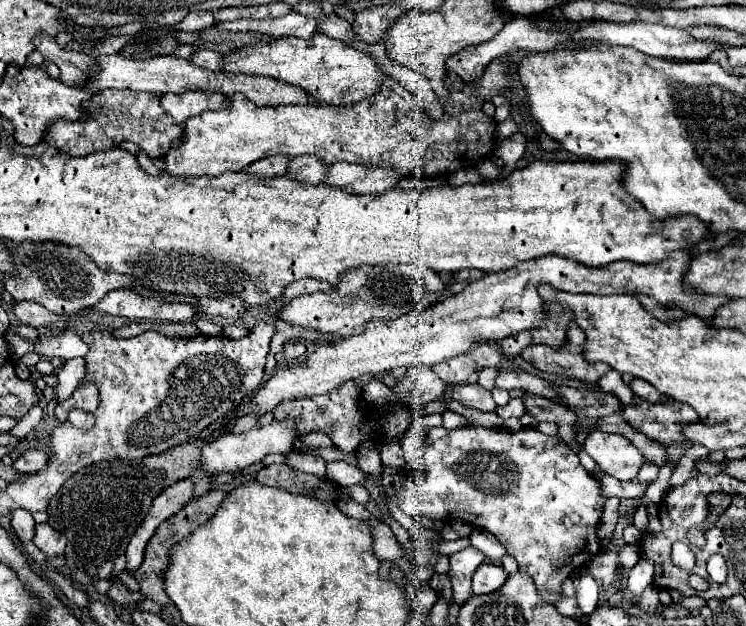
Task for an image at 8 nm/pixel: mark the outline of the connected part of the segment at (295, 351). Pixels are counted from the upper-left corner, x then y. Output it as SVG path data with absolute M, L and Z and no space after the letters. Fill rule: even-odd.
M289 341L289 343L285 343L285 359L287 359L287 361L289 361L289 359L299 359L299 357L303 357L305 351L307 351L307 347L305 347L303 343L299 343L299 341Z

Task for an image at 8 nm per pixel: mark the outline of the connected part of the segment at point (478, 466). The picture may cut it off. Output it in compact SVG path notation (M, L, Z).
M465 425L455 431L435 427L429 431L429 443L423 455L425 471L421 475L409 469L405 471L403 489L399 493L401 509L411 517L441 521L459 519L471 527L493 533L507 553L517 559L519 569L533 577L543 601L555 603L563 595L563 581L567 581L573 571L587 567L601 551L601 539L597 537L597 527L605 505L601 481L585 471L579 457L563 443L559 435L545 435L539 429L529 427L519 431L473 425Z

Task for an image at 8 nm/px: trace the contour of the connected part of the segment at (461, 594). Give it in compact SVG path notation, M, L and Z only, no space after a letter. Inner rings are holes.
M467 547L455 555L451 555L451 571L449 579L453 585L453 601L457 605L465 603L471 597L471 577L475 569L485 561L485 553L475 547Z

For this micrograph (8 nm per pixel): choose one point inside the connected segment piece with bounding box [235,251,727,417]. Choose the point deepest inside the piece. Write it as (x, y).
(498, 305)

